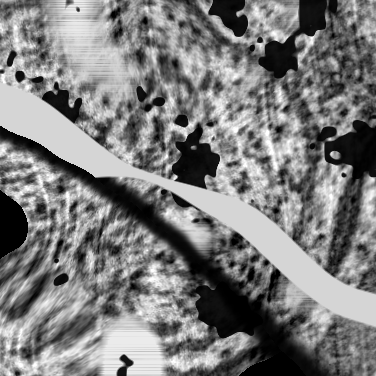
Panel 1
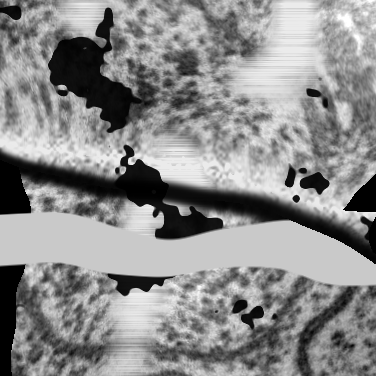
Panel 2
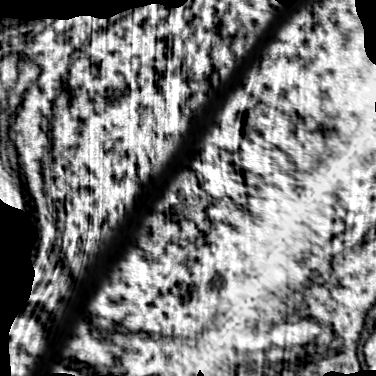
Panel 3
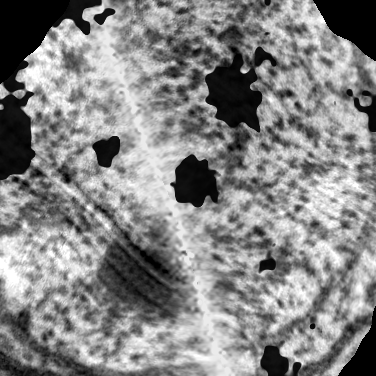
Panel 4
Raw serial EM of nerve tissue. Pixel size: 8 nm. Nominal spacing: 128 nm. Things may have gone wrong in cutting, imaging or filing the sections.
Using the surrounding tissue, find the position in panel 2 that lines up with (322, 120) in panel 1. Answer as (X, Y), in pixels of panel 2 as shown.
(316, 156)

